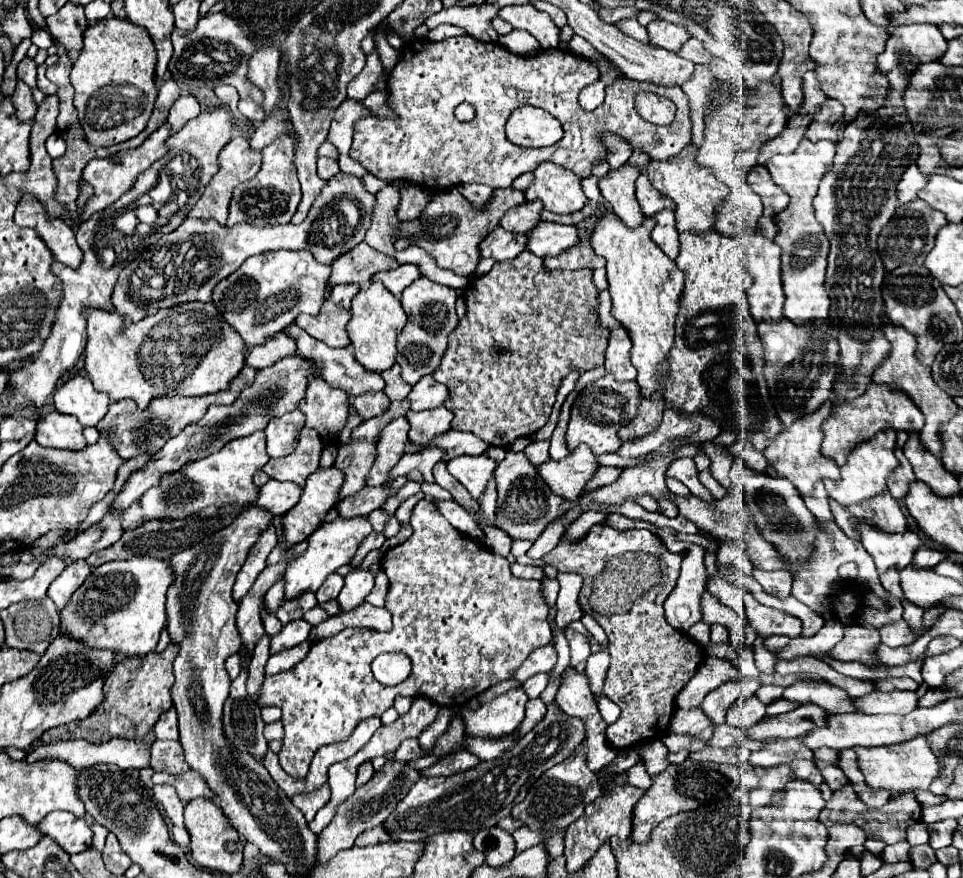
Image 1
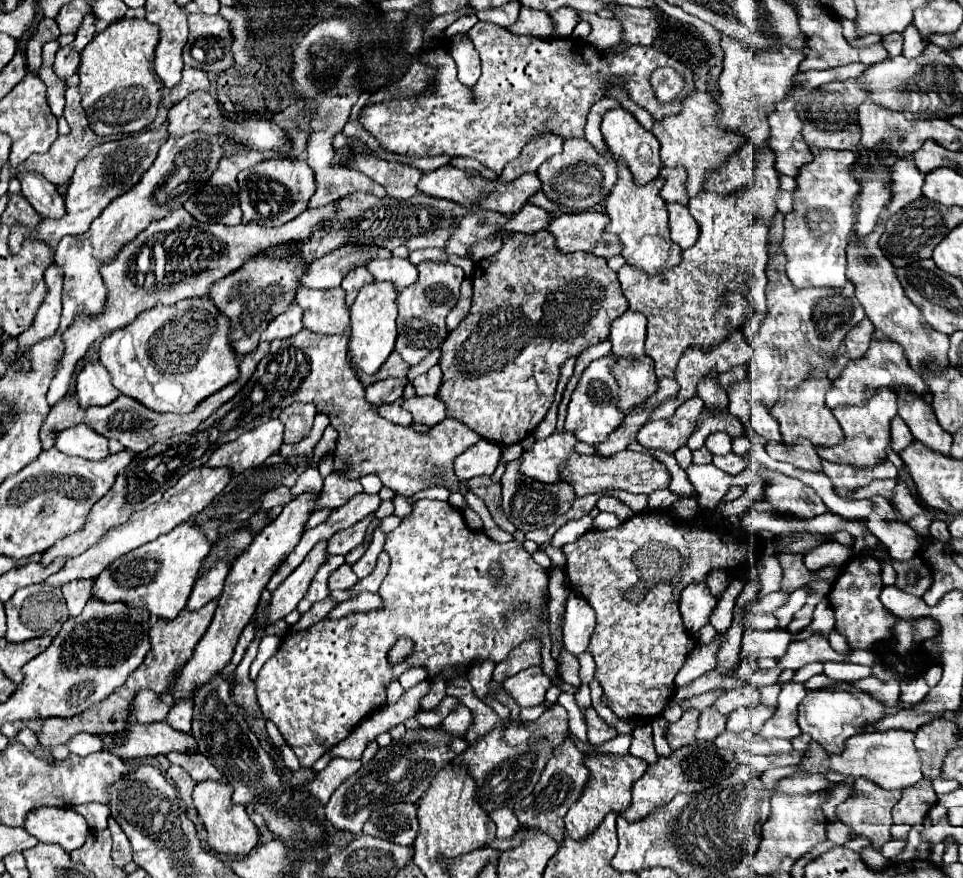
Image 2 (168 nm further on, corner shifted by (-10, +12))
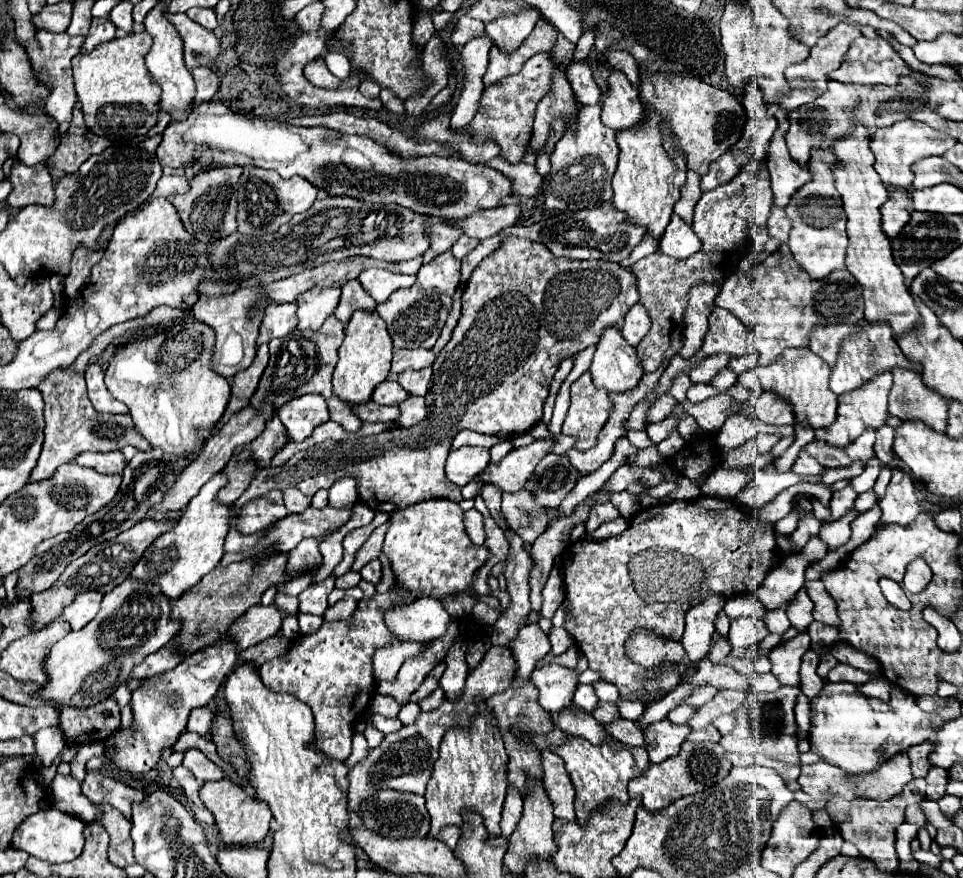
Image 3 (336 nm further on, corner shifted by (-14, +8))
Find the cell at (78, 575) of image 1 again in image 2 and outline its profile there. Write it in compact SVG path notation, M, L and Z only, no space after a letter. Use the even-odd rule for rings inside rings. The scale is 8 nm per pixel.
M72 580L62 586L62 594L68 604L70 616L78 616L82 612L82 608L90 600L90 588L92 588L90 580Z

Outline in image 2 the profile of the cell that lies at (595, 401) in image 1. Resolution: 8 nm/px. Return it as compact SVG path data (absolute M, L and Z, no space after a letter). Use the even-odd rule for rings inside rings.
M610 356L592 362L584 370L584 374L572 394L572 400L568 404L566 430L576 434L576 438L580 438L582 442L600 444L624 422L624 414L618 408L618 382L616 382L616 376L612 374L612 366L614 366L614 358L610 358Z

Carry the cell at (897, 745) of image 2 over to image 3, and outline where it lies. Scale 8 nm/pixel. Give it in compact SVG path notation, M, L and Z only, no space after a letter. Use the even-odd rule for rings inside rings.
M896 754L892 756L888 762L884 762L878 770L874 770L872 774L844 774L844 770L840 770L838 766L832 766L824 760L810 764L810 766L802 766L798 784L802 786L802 790L806 794L810 794L812 798L832 798L832 796L844 796L848 800L852 798L872 798L872 800L888 800L892 796L896 796L904 784L908 784L912 780L912 770L910 770L910 762L906 758L906 754Z

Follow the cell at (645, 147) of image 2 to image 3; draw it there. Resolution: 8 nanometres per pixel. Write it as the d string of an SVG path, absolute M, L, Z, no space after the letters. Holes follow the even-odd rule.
M618 68L610 70L608 92L602 100L602 122L612 130L632 128L642 120L642 104L638 90Z

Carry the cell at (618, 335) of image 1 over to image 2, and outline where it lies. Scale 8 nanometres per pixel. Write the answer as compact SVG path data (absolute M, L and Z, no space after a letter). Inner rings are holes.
M626 312L616 318L610 326L610 342L612 354L616 358L634 358L640 360L646 356L644 342L646 342L646 318L644 314Z

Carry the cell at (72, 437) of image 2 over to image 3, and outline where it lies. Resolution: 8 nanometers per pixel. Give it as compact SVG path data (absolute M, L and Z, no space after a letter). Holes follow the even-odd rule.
M108 452L108 454L80 454L76 458L80 466L94 468L100 474L122 474L126 468L126 460L122 452Z

